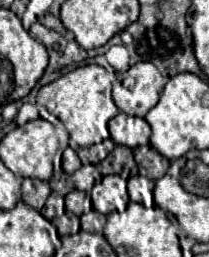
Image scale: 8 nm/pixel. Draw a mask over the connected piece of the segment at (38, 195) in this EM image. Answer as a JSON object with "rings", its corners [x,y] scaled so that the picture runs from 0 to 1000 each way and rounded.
{"rings":[[[120,693],[110,700],[110,786],[167,817],[196,817],[244,755],[244,732],[234,732],[234,708],[215,700],[177,700],[177,693]]]}

